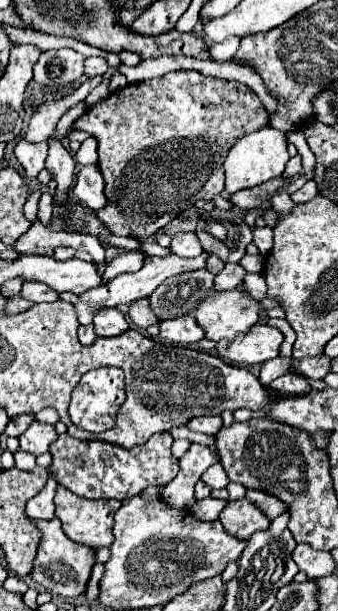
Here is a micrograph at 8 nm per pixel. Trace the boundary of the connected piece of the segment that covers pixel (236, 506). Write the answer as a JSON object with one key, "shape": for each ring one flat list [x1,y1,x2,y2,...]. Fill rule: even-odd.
{"shape":[[245,497,239,501,229,501,221,511,219,521,227,529,227,533,243,541,247,541,255,531,269,529,269,519,265,519,265,515]]}

